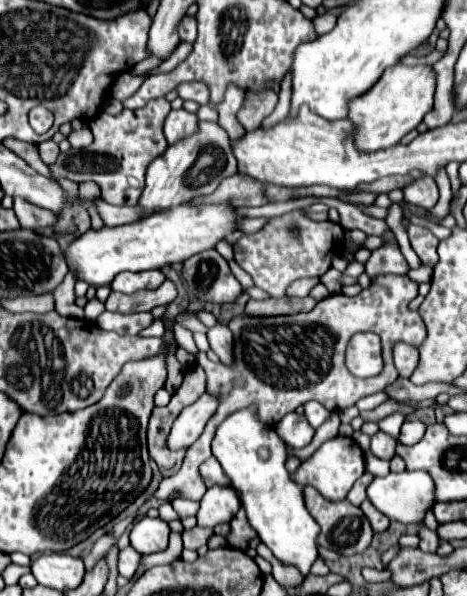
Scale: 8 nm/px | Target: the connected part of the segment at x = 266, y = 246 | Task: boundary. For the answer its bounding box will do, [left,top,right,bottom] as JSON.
[233,210,345,298]

